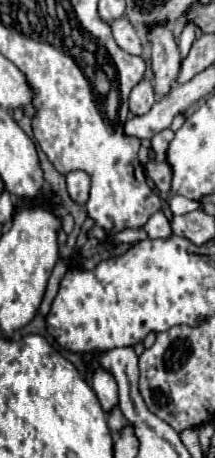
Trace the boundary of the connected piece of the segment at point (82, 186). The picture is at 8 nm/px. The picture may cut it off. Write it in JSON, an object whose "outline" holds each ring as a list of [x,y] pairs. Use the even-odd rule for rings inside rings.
{"outline":[[[71,171],[67,173],[67,187],[69,187],[69,195],[85,205],[87,201],[87,193],[89,193],[89,185],[91,185],[91,177],[85,171]]]}

